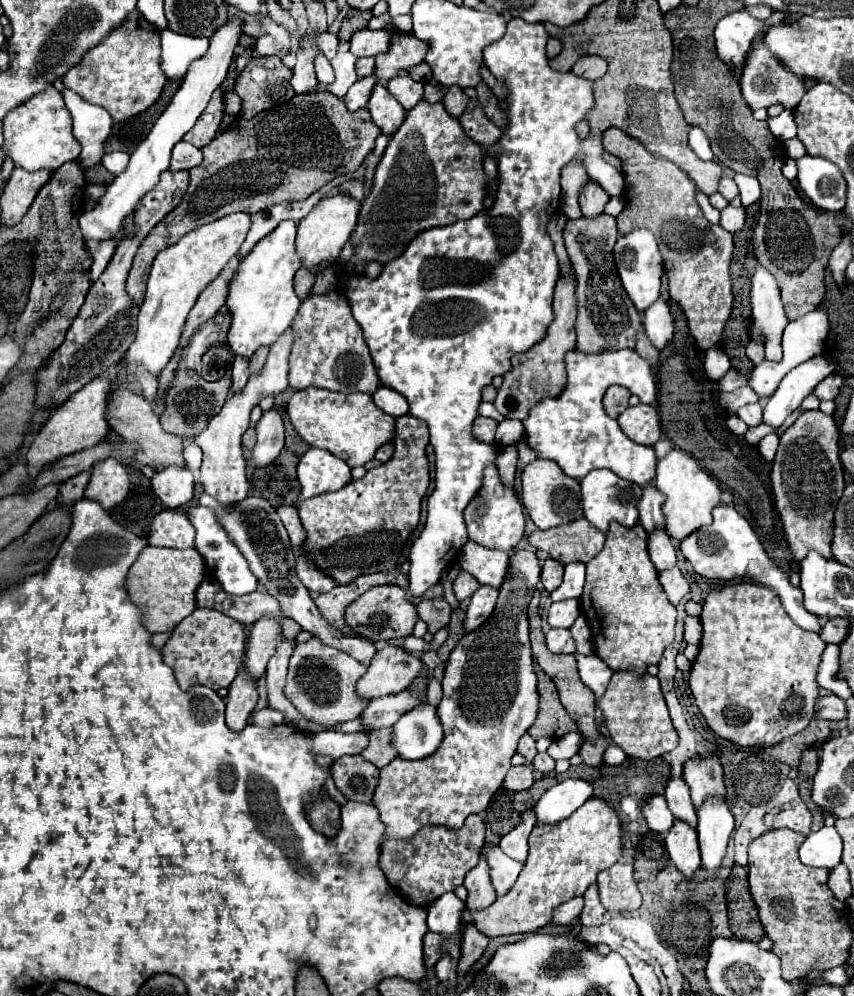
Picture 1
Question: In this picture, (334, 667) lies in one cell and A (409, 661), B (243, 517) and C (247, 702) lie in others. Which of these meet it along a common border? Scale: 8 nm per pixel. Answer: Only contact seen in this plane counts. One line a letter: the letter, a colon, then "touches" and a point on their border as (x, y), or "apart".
A: touches (355, 686)
B: touches (339, 649)
C: apart

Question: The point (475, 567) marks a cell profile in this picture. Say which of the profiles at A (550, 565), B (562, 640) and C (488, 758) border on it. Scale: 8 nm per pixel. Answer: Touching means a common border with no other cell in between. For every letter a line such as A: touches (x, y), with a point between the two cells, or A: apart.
A: apart
B: apart
C: touches (506, 570)

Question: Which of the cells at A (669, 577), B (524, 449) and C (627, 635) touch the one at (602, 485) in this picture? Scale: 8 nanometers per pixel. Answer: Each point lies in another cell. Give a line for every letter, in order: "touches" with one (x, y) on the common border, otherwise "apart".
A: apart
B: apart
C: touches (621, 524)

